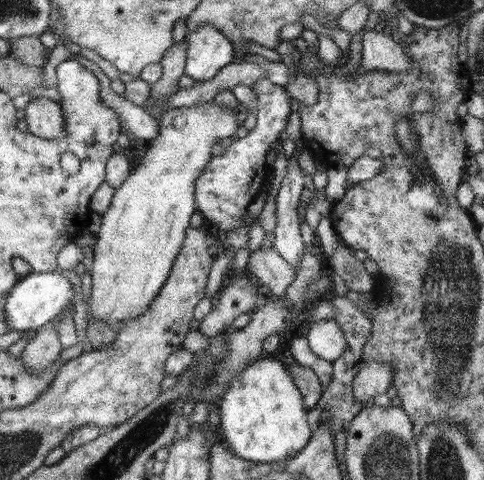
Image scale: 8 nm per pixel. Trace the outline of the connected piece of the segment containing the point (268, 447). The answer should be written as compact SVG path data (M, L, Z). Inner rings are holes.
M264 355L241 372L214 405L215 426L237 457L249 462L283 462L293 458L309 440L307 409L281 362Z

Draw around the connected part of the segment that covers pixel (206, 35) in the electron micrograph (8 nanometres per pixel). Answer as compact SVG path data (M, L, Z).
M199 24L190 36L187 50L186 75L193 80L211 80L220 68L231 62L233 46L216 28Z

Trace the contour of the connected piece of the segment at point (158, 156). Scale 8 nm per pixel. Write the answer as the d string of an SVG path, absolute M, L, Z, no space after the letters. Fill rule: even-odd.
M212 100L198 106L169 109L156 120L161 128L159 137L147 143L140 165L134 168L123 186L116 189L109 210L102 215L101 227L96 235L89 298L90 318L99 319L115 329L129 319L142 316L168 283L176 259L188 238L188 228L191 228L195 210L195 180L208 164L211 146L217 144L217 138L229 138L237 132L233 108Z

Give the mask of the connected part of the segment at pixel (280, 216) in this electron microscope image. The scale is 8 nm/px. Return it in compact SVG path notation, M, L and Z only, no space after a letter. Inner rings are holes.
M287 158L286 174L275 196L275 228L272 250L297 271L306 252L300 236L297 211L299 194L304 189L303 174L294 158Z

